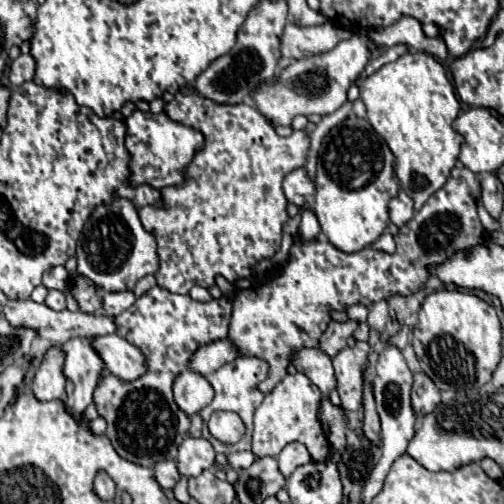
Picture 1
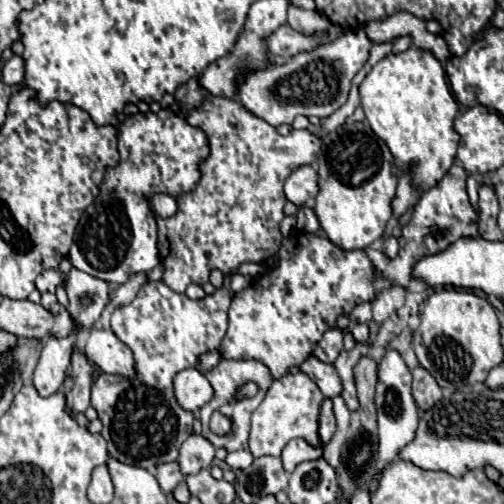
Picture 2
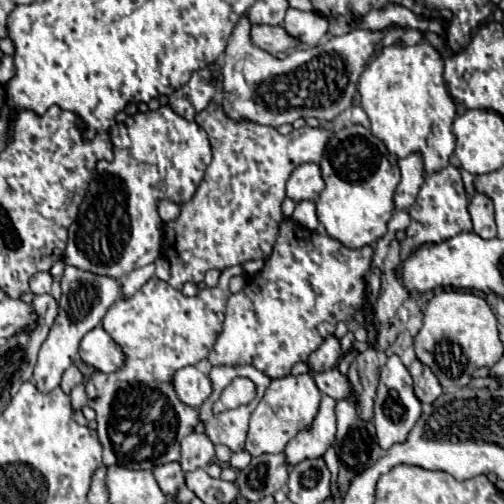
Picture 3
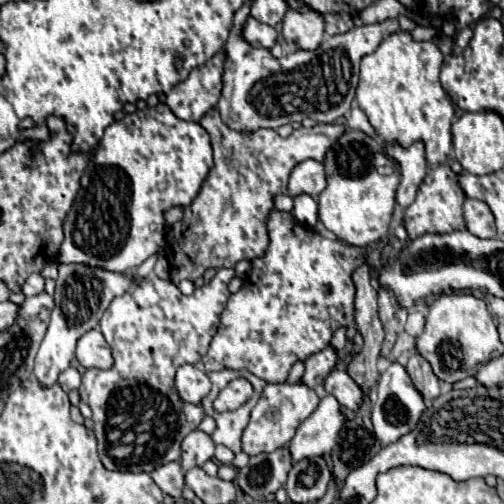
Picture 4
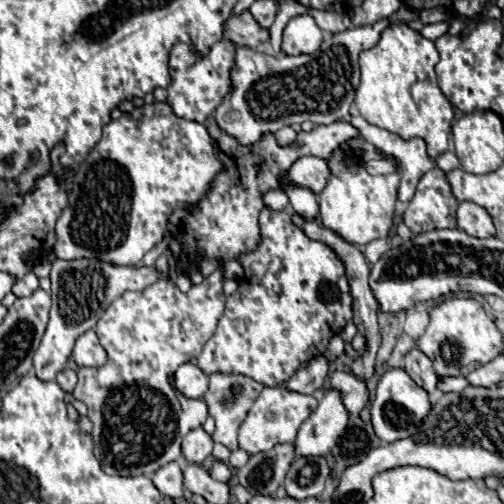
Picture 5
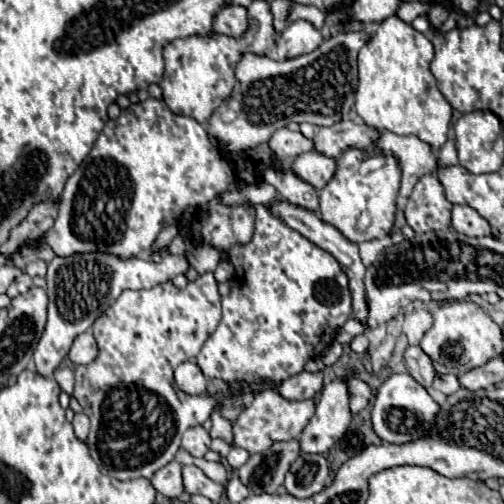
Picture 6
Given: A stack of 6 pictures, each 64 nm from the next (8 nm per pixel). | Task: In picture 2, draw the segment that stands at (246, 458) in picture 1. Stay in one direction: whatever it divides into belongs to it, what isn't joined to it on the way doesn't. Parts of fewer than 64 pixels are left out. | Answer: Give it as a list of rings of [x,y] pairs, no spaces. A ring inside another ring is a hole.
[[[242,450],[242,452],[230,452],[226,456],[226,464],[232,470],[244,470],[244,468],[248,468],[252,464],[252,460],[254,460],[254,456],[250,452],[246,452],[246,450]]]

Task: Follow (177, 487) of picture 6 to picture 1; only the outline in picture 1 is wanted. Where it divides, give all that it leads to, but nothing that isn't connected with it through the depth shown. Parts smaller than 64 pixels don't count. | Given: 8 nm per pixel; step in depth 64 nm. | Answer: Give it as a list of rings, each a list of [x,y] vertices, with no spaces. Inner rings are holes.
[[[164,460],[164,462],[156,464],[156,466],[154,466],[154,472],[156,472],[158,484],[160,484],[164,490],[174,488],[176,482],[180,480],[180,472],[178,472],[174,460]]]

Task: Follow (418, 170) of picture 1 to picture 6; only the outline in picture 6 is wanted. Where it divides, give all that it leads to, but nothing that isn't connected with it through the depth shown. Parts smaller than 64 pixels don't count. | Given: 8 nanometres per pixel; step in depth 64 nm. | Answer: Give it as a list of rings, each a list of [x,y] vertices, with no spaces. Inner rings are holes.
[[[396,14],[382,20],[364,48],[358,54],[358,90],[356,90],[356,112],[358,116],[372,128],[378,130],[390,130],[394,134],[414,134],[420,140],[428,142],[434,150],[442,148],[448,138],[448,124],[452,118],[452,108],[436,88],[436,80],[432,80],[430,74],[430,62],[432,62],[432,42],[416,32],[410,24],[402,22]]]

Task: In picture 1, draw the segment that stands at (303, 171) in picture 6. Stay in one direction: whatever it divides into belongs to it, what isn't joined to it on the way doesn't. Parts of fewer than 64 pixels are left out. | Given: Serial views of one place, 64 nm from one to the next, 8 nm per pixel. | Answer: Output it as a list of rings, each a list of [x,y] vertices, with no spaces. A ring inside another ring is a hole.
[[[298,168],[294,172],[290,172],[284,182],[282,182],[286,200],[296,204],[298,208],[302,208],[310,196],[314,196],[314,182],[310,180],[310,176],[306,174],[306,168]]]

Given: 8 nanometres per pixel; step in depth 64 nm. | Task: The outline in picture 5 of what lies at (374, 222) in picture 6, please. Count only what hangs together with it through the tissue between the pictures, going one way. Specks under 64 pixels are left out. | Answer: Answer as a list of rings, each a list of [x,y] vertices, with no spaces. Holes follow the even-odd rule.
[[[354,138],[344,142],[328,160],[332,176],[326,188],[318,194],[320,204],[320,220],[326,228],[332,228],[346,242],[354,246],[364,246],[376,238],[386,238],[392,228],[394,204],[398,194],[400,176],[398,174],[368,174],[364,170],[364,162],[372,158],[380,158],[382,154],[362,138]]]

